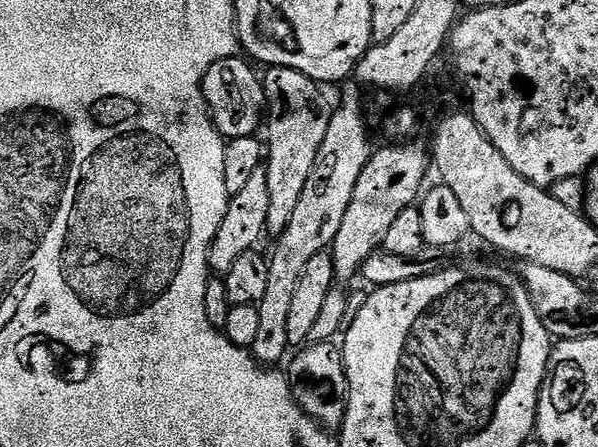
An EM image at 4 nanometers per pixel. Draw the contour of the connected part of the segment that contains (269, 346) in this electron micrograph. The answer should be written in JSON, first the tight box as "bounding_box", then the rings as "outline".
{"bounding_box":[250,83,373,367],"outline":[[[352,83],[342,86],[343,102],[334,106],[329,123],[329,132],[325,135],[325,143],[321,143],[321,151],[317,151],[317,163],[313,163],[313,175],[309,175],[309,183],[305,183],[305,191],[301,191],[301,200],[293,210],[293,219],[289,219],[289,227],[274,242],[275,250],[269,253],[269,284],[265,291],[265,299],[261,299],[259,314],[261,319],[257,330],[257,339],[253,339],[250,352],[256,361],[267,367],[275,367],[283,356],[289,353],[289,331],[287,329],[289,311],[293,294],[297,292],[297,283],[305,272],[305,266],[313,260],[313,255],[328,252],[331,244],[337,239],[337,231],[341,231],[341,222],[345,220],[345,211],[349,211],[349,203],[353,200],[353,190],[357,187],[357,179],[361,179],[361,171],[365,171],[365,163],[369,163],[373,152],[371,137],[367,134],[367,121],[363,118],[363,97],[359,89]]]}

